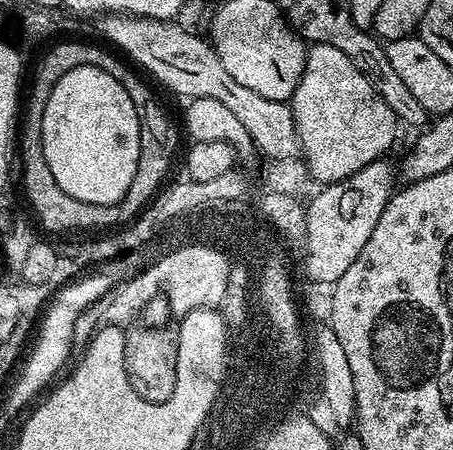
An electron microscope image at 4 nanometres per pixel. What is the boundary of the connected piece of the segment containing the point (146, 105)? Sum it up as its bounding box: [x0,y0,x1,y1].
[103,55,181,218]

